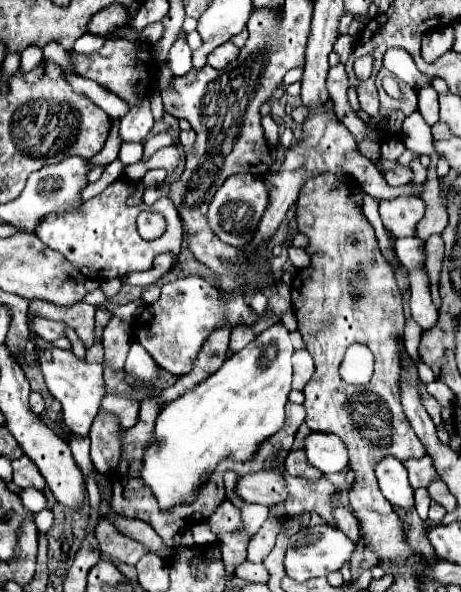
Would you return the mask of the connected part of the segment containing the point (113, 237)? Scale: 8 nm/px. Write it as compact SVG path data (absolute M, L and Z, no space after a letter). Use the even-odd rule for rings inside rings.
M119 176L113 184L109 184L99 196L85 202L77 212L71 214L51 214L47 216L35 234L43 244L61 252L75 268L87 274L89 280L103 282L107 278L123 278L129 272L143 272L153 266L153 258L157 254L169 252L175 256L173 266L179 262L181 244L183 244L183 226L181 218L175 212L171 198L159 198L151 208L147 204L127 206L127 196L131 194L131 182L127 176ZM121 194L121 196L119 196ZM153 210L167 218L167 232L157 240L143 240L137 232L135 220L139 212Z

